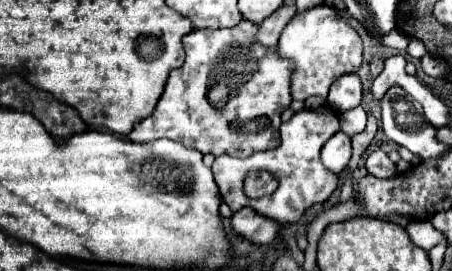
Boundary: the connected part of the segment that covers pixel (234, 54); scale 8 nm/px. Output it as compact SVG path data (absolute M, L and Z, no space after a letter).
M241 19L241 23L231 29L195 29L191 35L185 35L183 47L187 57L183 67L169 73L163 95L153 113L135 125L129 139L133 143L147 143L159 137L167 137L195 147L201 153L213 153L215 157L249 157L253 153L279 147L281 113L291 105L291 69L295 69L295 65L279 57L277 49L263 49L255 41L255 29L255 23Z

